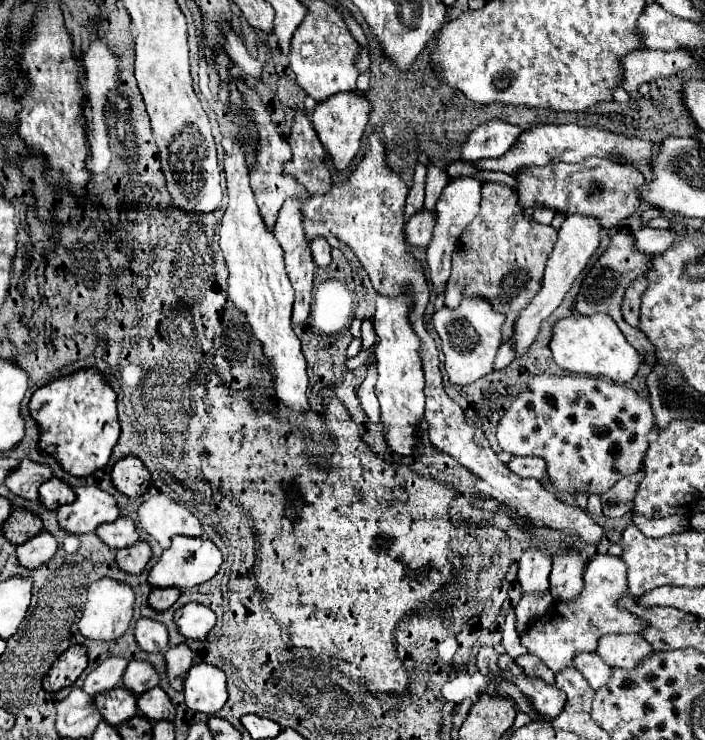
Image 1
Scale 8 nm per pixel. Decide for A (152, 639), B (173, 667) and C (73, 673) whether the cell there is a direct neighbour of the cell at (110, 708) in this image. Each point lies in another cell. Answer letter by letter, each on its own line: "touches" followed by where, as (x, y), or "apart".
A: apart
B: apart
C: apart

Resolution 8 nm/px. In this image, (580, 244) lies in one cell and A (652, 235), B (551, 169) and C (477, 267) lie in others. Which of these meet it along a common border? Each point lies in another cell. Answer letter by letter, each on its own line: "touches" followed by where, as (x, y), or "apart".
A: apart
B: touches (588, 216)
C: touches (539, 287)

